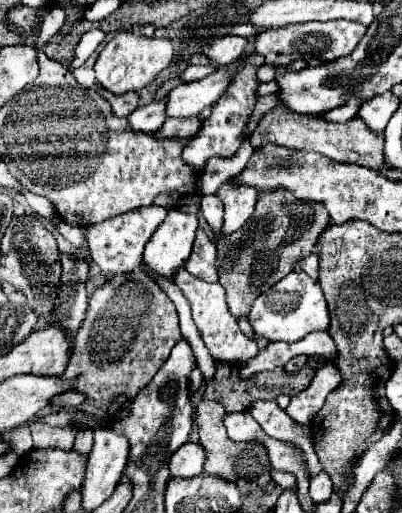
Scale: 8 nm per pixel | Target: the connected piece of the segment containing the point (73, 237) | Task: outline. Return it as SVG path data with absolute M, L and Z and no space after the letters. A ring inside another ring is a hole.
M61 221L57 229L59 229L59 233L61 233L69 243L73 243L75 247L85 247L85 245L87 245L87 237L85 237L85 233L83 233L83 227L65 225L65 223Z

